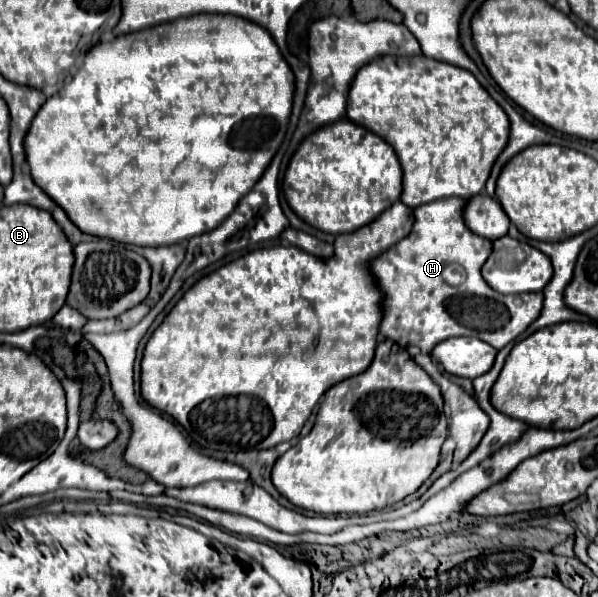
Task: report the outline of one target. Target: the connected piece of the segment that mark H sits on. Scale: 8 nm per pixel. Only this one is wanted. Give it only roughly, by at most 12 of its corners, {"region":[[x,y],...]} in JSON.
{"region":[[465,203],[417,207],[371,261],[379,341],[431,353],[467,335],[501,349],[543,293],[481,281],[491,241]]}

